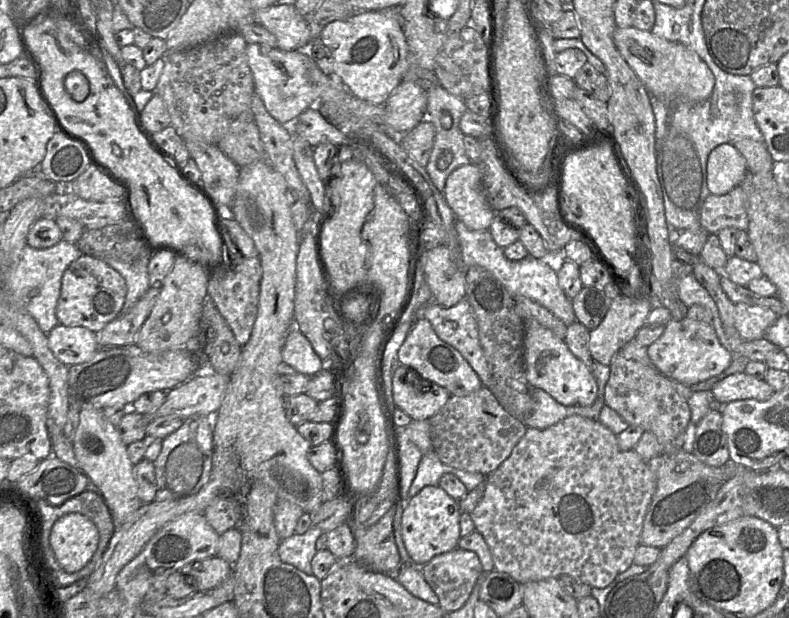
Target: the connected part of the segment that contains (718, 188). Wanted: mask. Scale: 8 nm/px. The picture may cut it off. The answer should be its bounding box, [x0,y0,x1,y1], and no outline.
[707,144,747,195]

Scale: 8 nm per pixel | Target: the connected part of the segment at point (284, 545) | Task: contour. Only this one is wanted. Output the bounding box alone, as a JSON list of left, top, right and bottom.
[278,526,323,575]

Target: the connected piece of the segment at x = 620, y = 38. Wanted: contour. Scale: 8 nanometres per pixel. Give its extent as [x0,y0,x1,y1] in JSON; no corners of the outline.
[613,27,715,103]

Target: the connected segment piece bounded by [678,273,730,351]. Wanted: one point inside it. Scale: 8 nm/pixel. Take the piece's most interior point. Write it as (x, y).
(690, 291)

